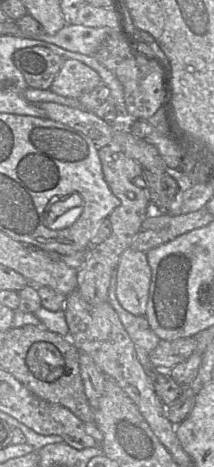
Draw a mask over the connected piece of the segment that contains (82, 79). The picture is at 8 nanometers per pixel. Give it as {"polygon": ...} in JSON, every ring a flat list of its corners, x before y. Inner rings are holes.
{"polygon":[[65,59,50,89,61,96,80,98,101,83,99,74,76,59]]}

